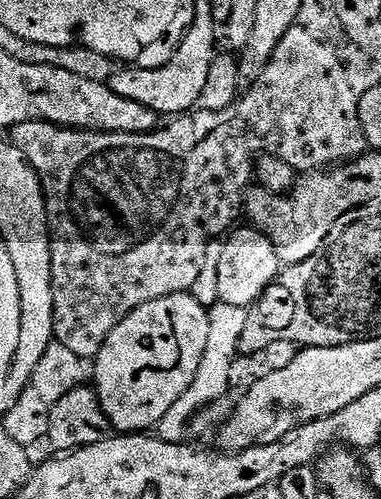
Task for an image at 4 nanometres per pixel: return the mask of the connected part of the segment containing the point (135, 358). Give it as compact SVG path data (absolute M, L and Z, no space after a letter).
M186 292L155 299L138 307L111 331L94 361L93 388L116 433L143 434L158 426L161 418L169 414L171 407L195 380L208 348L209 332L208 309L192 293Z

